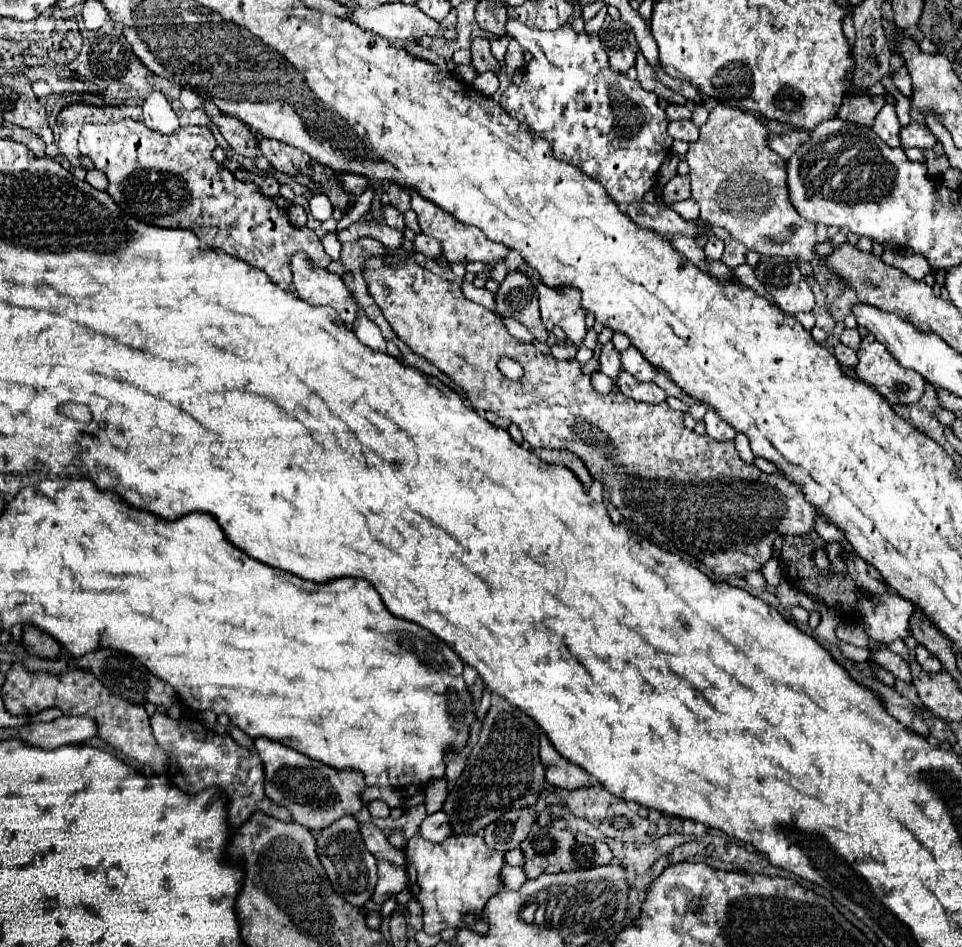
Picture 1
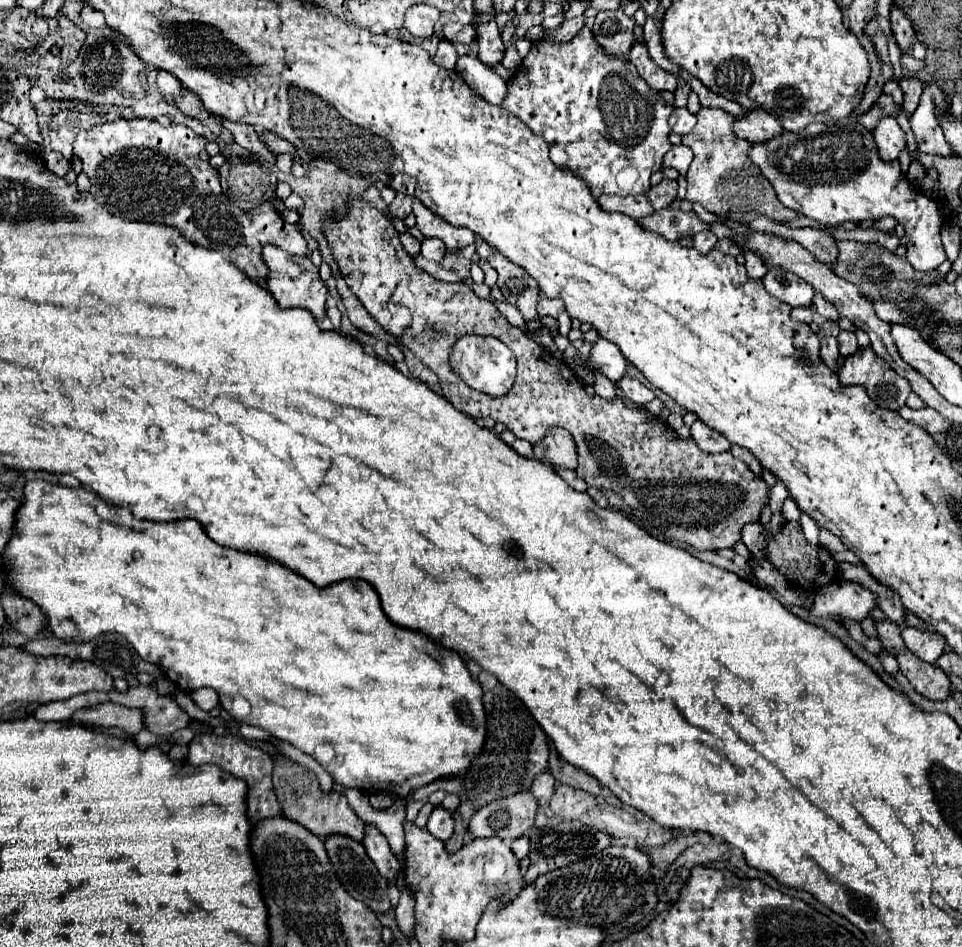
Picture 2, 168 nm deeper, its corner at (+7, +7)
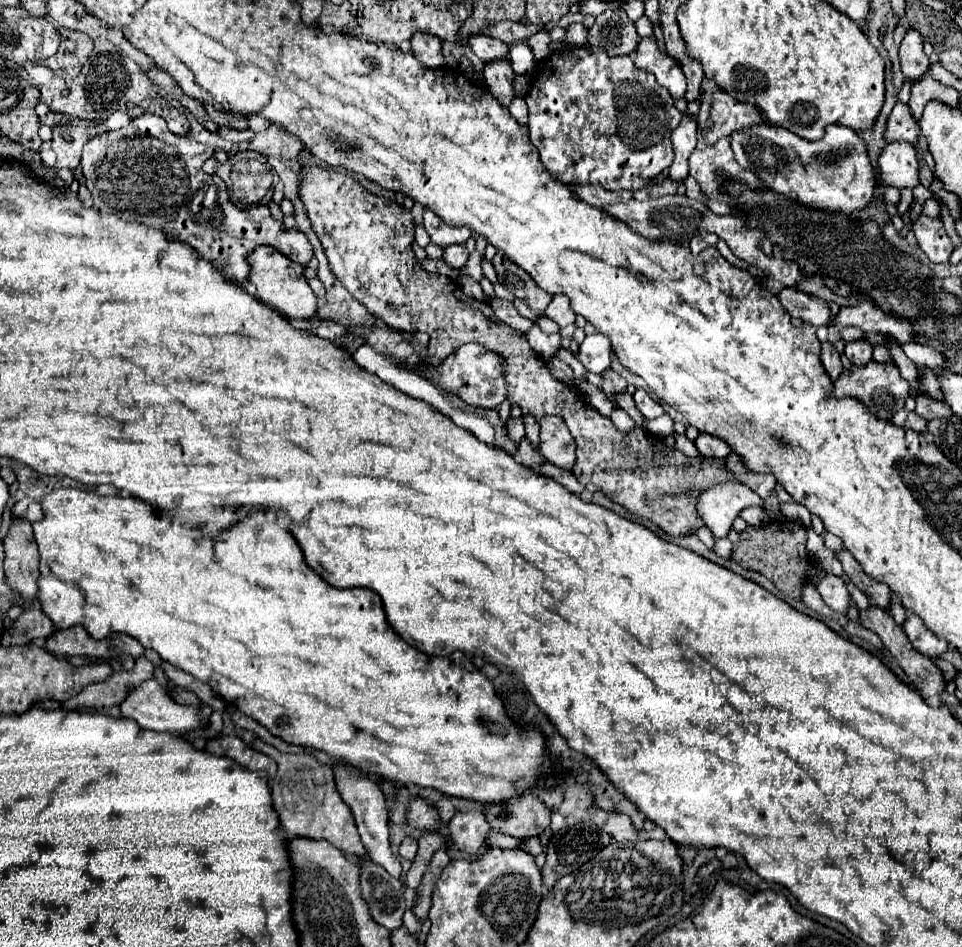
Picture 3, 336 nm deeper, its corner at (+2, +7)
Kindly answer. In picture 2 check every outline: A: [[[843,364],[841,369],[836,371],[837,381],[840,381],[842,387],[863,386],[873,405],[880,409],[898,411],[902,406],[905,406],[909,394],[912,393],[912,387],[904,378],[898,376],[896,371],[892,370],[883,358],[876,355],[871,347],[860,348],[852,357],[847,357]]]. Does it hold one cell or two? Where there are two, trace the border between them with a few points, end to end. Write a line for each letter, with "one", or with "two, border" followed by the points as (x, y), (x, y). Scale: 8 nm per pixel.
A: one

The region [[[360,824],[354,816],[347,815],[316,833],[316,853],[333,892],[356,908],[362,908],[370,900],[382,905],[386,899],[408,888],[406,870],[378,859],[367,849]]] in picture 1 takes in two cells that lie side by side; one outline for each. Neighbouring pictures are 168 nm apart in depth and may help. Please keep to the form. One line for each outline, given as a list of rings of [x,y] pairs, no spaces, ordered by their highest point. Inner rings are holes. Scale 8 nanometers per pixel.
[[[347,815],[316,833],[316,853],[333,892],[356,908],[362,908],[370,901],[378,874],[378,858],[367,849],[361,835],[360,824],[354,816]]]
[[[381,858],[377,859],[377,870],[377,884],[370,898],[375,905],[382,905],[386,899],[408,888],[406,870],[395,868],[389,861]]]

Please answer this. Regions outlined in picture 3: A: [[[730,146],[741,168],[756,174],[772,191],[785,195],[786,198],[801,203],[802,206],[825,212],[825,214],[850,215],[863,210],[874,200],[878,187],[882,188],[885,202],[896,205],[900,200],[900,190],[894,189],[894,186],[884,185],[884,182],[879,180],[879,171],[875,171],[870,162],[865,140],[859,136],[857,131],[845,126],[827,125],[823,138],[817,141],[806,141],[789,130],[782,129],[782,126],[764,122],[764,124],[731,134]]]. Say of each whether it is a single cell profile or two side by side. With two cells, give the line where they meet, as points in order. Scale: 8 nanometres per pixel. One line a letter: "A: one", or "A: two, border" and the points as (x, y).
A: one

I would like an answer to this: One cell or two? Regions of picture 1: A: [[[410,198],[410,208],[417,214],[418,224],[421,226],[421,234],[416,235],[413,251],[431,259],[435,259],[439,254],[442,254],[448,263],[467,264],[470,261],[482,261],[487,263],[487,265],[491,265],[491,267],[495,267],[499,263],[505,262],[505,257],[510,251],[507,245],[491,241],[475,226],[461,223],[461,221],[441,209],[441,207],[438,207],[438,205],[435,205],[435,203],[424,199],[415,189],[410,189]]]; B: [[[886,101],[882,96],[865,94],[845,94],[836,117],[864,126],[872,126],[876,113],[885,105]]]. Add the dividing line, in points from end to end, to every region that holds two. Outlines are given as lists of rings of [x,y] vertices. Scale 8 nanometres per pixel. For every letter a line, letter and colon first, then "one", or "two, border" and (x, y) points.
A: two, border (421, 234), (432, 236), (439, 243), (442, 253)
B: one

